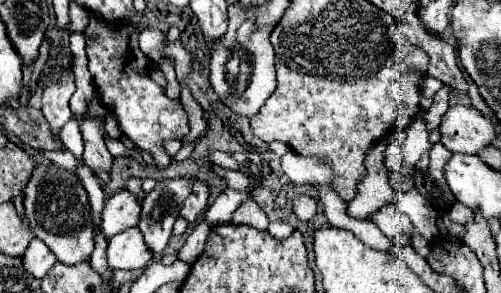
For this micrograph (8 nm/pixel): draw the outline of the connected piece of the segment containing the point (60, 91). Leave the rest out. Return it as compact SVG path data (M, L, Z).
M52 63L56 75L46 81L46 87L42 89L42 113L44 119L48 121L52 135L58 139L60 129L68 123L70 119L70 107L68 101L72 93L76 91L74 85L74 75L66 71L60 63Z

